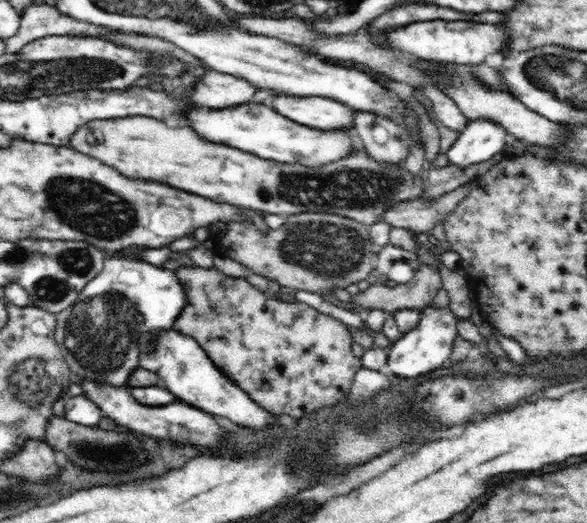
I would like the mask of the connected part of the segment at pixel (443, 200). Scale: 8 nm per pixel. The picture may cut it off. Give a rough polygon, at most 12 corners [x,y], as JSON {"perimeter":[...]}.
{"perimeter":[[472,183],[434,201],[421,198],[388,206],[382,222],[418,233],[435,224],[455,210]]}

